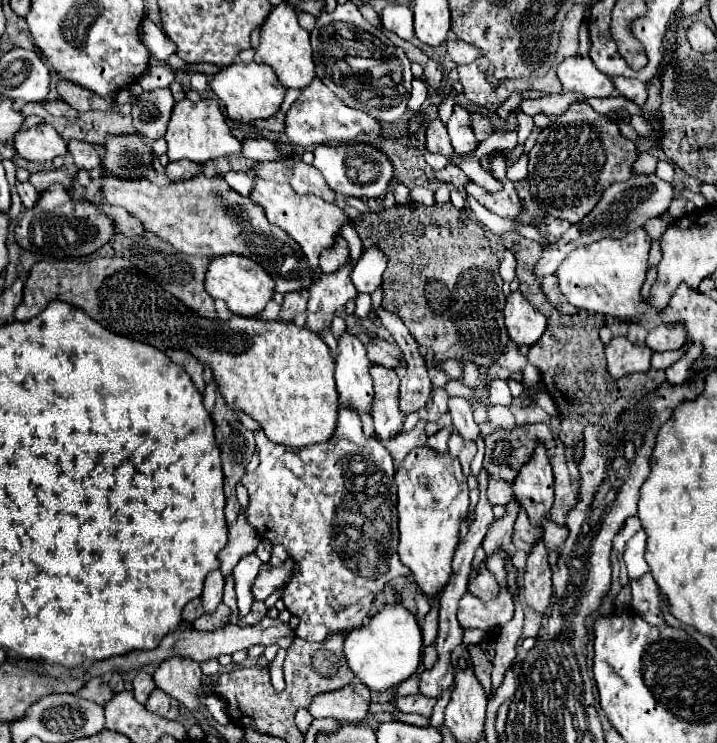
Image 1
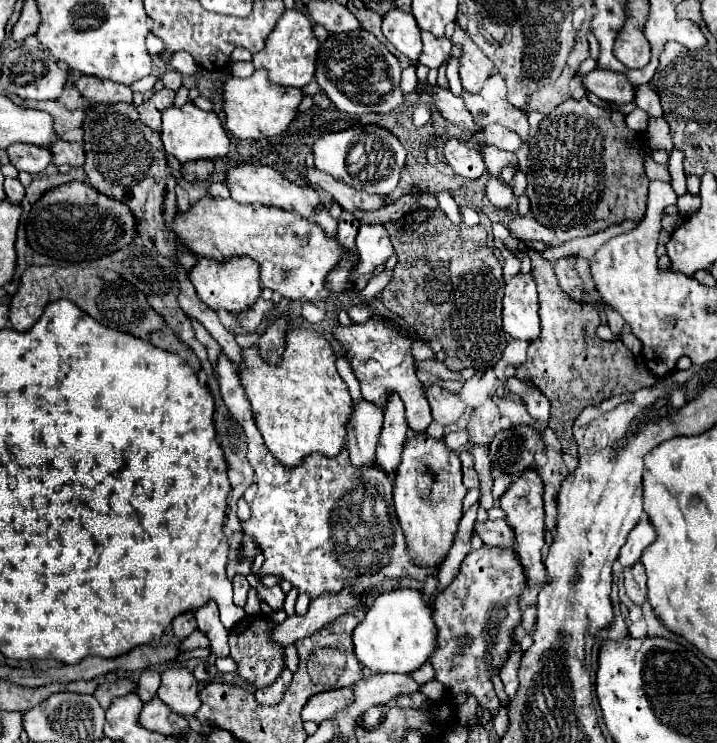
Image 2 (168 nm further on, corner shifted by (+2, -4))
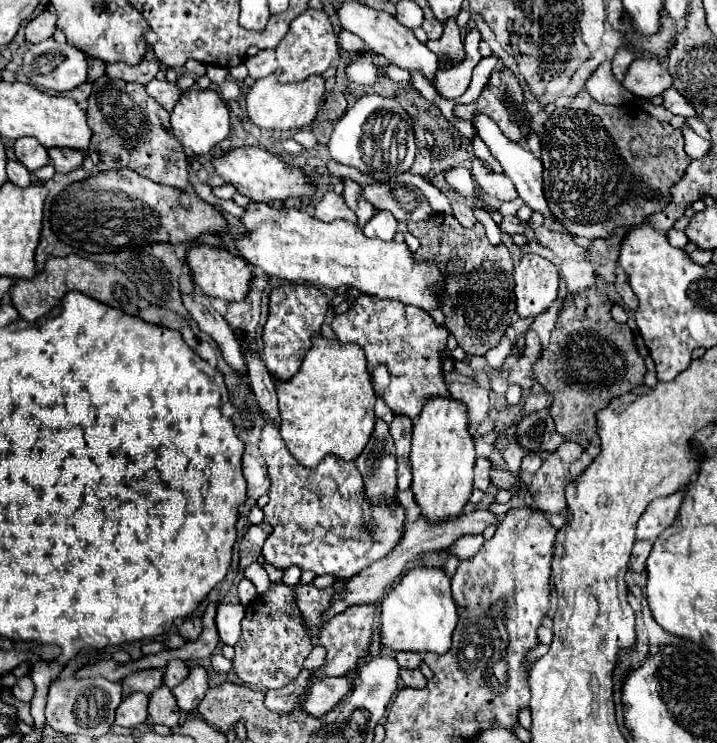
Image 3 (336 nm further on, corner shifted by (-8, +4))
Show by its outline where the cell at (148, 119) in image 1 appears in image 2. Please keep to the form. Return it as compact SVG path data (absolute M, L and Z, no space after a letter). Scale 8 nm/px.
M161 90L161 92L153 94L151 98L147 98L141 106L137 106L141 122L147 124L149 128L153 128L155 132L161 132L161 112L165 108L173 106L173 98L175 98L175 92L171 92L171 90Z

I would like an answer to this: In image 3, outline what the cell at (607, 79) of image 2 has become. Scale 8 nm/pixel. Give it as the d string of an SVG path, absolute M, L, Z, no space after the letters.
M633 60L621 84L639 98L655 98L671 88L673 80L657 60Z

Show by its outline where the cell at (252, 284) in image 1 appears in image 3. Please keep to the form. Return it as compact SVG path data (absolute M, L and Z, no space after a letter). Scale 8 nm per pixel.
M195 244L187 250L187 264L191 268L195 286L199 286L203 294L215 296L215 298L225 298L227 302L235 302L235 300L245 298L253 270L243 258L235 256L227 248L215 248L209 244Z

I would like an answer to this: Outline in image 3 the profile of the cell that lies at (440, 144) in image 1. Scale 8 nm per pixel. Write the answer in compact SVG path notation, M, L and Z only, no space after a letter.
M476 156L472 159L471 174L473 180L479 184L479 188L493 196L495 200L501 202L511 202L515 198L519 198L519 194L515 192L515 186L511 184L511 180L507 180L503 174L495 174L493 170L489 170L487 166L483 166L483 162Z

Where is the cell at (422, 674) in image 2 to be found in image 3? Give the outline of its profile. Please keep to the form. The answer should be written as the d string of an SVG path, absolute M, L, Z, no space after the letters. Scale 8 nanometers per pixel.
M397 652L397 654L395 654L395 660L399 662L401 668L413 670L413 668L419 668L419 664L421 664L421 654L417 654L417 652Z

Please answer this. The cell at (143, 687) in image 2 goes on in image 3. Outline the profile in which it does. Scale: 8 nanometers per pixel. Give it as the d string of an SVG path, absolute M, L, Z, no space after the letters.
M171 660L165 668L165 684L169 688L183 682L183 678L187 678L187 676L189 676L189 666L183 660Z

